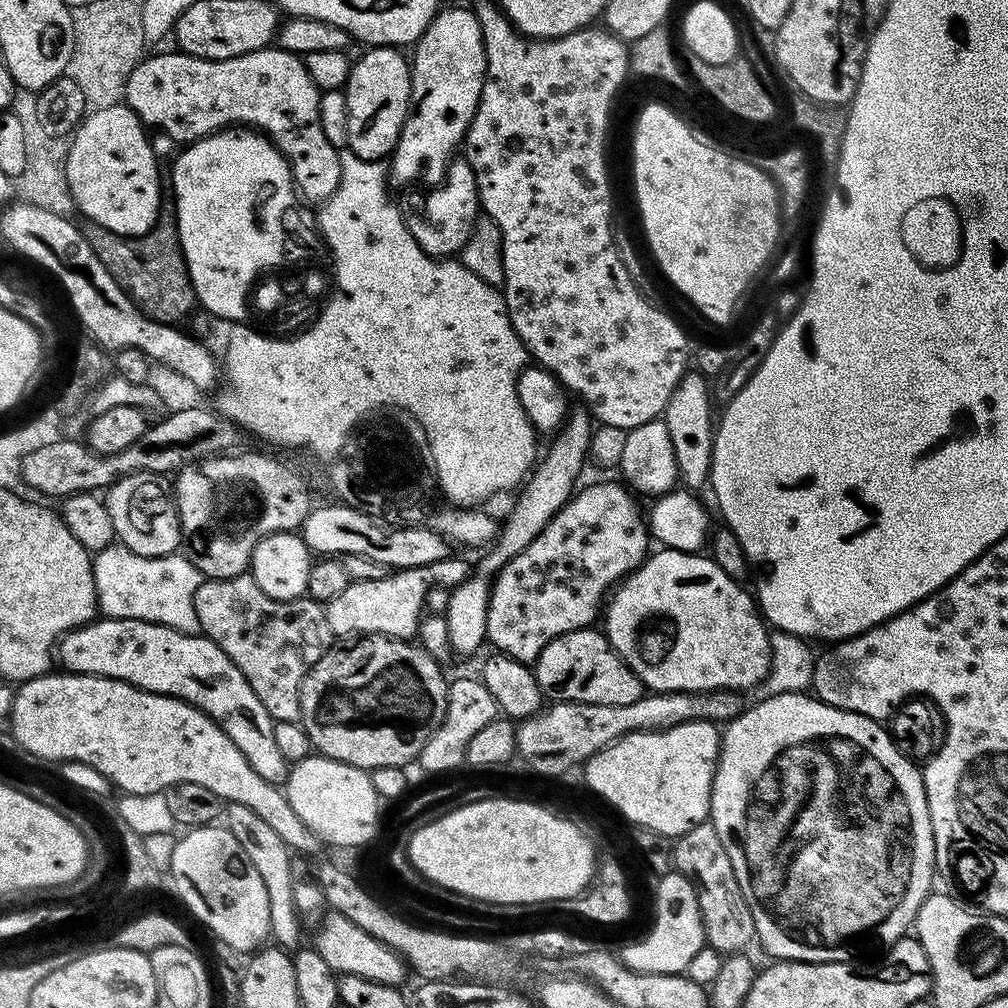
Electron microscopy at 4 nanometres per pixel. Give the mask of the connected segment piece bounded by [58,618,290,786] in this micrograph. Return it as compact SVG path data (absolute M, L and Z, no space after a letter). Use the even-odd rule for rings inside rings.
M97 618L91 624L83 624L81 628L75 628L73 632L67 632L60 640L58 645L58 664L60 664L65 673L79 674L81 676L105 676L111 680L124 680L128 684L132 684L136 688L141 688L144 692L153 692L154 694L162 694L163 696L173 696L179 700L184 700L188 704L194 704L197 708L202 709L211 720L216 721L220 725L220 729L230 738L230 742L234 742L234 746L238 746L238 750L242 750L242 754L246 754L246 762L250 762L250 766L254 766L254 770L271 784L280 786L288 779L290 765L286 758L282 758L282 753L278 751L278 745L274 738L274 721L272 716L266 710L266 706L262 706L262 702L258 702L258 694L254 694L254 690L250 690L250 682L246 682L246 678L242 678L242 670L238 670L238 666L234 666L234 662L230 662L230 658L226 658L226 654L222 654L222 650L213 640L208 639L203 634L188 636L185 632L174 630L170 626L162 626L154 622L146 622L145 620L135 620L134 618Z

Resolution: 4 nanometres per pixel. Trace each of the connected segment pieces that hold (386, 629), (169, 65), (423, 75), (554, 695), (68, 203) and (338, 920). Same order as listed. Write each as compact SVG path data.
M449 558L421 568L396 570L381 580L357 580L349 583L348 588L342 590L342 594L338 594L338 598L327 601L330 630L337 637L351 637L353 634L393 636L396 640L415 637L420 631L420 622L426 612L424 599L427 592L436 585L453 589L468 575L470 564L468 568L466 561Z
M269 46L225 60L203 60L179 50L171 51L142 59L126 82L124 100L129 108L136 111L141 124L165 132L170 139L177 140L180 146L187 146L193 140L201 140L203 136L211 136L214 132L233 126L247 126L263 132L287 158L292 181L296 183L296 190L305 201L320 206L332 197L342 178L341 149L333 146L322 130L321 91L314 78L310 78L301 57L279 46Z
M441 7L430 26L420 35L411 53L412 66L412 106L402 126L402 134L396 143L396 150L390 157L390 176L393 181L408 186L435 186L444 180L444 171L448 163L457 155L463 145L464 136L468 133L476 107L482 94L482 86L486 79L488 63L484 53L482 26L478 22L475 11L468 8Z
M579 628L551 640L534 661L536 685L552 702L590 702L598 706L630 706L645 695L638 675L612 648L603 631Z
M17 87L13 96L12 111L18 117L25 133L26 169L18 177L18 190L21 199L27 204L50 210L52 213L69 215L74 205L66 182L64 162L68 156L69 141L56 135L46 134L38 115L38 94L29 88Z
M328 910L323 913L316 929L314 948L335 974L366 978L379 984L403 985L406 964L400 959L400 955L394 949L378 942L378 938L370 938L370 934L366 934L362 926L354 926L350 918Z

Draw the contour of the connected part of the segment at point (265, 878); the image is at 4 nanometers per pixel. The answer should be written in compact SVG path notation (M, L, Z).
M228 804L226 826L230 830L230 834L234 834L234 838L238 838L238 846L242 846L250 866L254 866L254 870L258 870L262 882L266 882L266 894L270 898L271 939L285 949L295 949L301 943L299 940L302 916L295 906L293 883L290 876L294 858L286 846L286 842L282 842L281 836L259 814L254 814L254 810L250 810L250 806Z

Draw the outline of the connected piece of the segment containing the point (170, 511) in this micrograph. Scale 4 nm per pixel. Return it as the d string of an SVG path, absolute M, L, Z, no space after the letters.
M131 472L112 487L103 497L110 518L114 522L116 540L134 554L146 558L170 556L182 541L180 514L176 511L173 493L164 485L165 477L154 472Z

